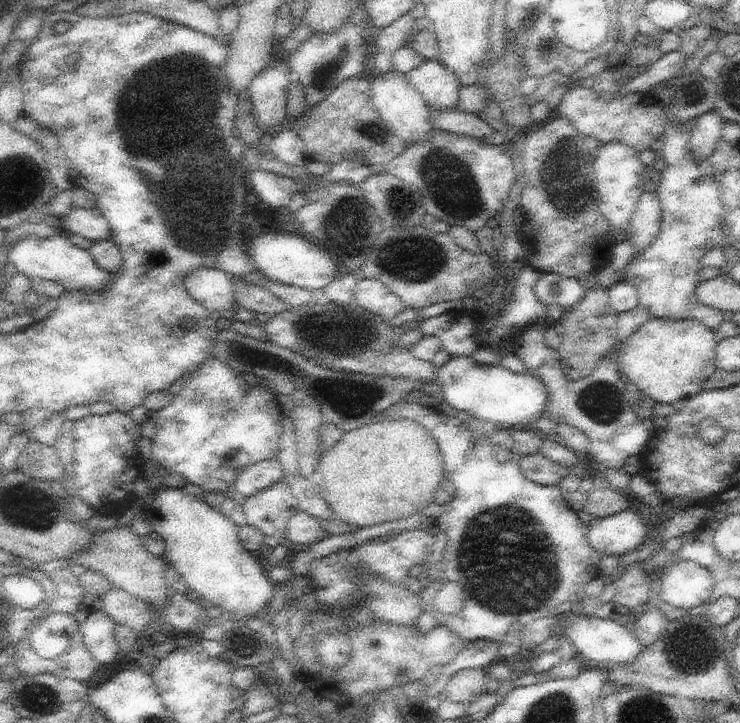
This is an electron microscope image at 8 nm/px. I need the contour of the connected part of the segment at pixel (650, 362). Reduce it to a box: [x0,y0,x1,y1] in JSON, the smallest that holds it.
[615,317,719,405]

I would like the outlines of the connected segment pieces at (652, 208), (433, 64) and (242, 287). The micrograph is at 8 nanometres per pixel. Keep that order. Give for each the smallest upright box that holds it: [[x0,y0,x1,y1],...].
[[627,191,663,254],[407,59,460,109],[233,276,288,315]]

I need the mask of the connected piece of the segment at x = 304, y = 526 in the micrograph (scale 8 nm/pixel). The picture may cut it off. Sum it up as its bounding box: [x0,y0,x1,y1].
[286,511,330,544]

